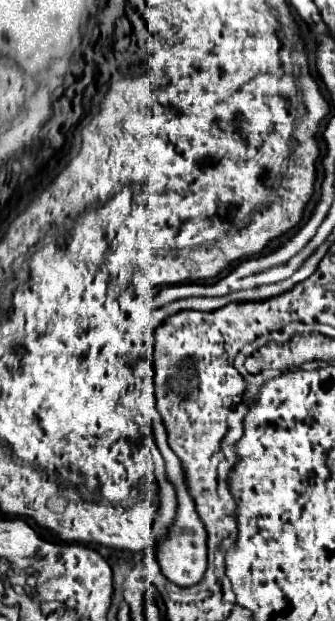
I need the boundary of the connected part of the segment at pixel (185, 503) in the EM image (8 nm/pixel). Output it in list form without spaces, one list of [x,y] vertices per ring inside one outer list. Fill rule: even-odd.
[[[152,409],[152,425],[154,425],[154,433],[156,433],[156,443],[164,455],[164,461],[166,461],[166,473],[168,473],[168,479],[170,483],[176,487],[176,495],[178,495],[178,511],[176,511],[176,521],[174,521],[174,527],[170,529],[170,535],[164,543],[160,543],[160,553],[158,553],[158,561],[160,561],[160,567],[162,567],[162,573],[172,581],[176,583],[178,587],[192,587],[196,583],[202,581],[204,573],[206,573],[206,567],[208,567],[208,547],[206,547],[206,527],[204,523],[200,521],[200,517],[196,515],[196,505],[194,505],[194,499],[188,491],[188,485],[186,485],[186,475],[184,475],[184,467],[182,467],[182,461],[176,457],[176,453],[170,449],[168,445],[168,435],[166,435],[166,429],[164,429],[164,423],[162,423],[162,417],[156,409]]]

